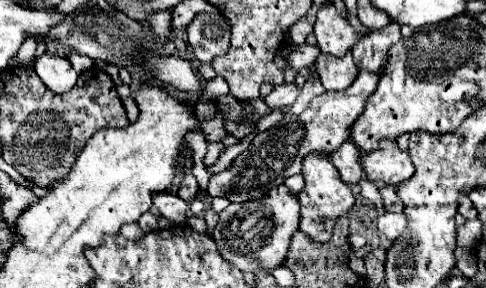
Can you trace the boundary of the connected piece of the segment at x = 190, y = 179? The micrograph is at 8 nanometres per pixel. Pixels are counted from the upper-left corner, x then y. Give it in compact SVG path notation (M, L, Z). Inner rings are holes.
M186 164L186 166L184 166L184 178L182 178L180 188L178 188L178 196L180 196L182 200L190 202L190 200L196 198L196 194L198 194L198 184L196 184L196 180L194 180L194 176L192 176L190 164Z

